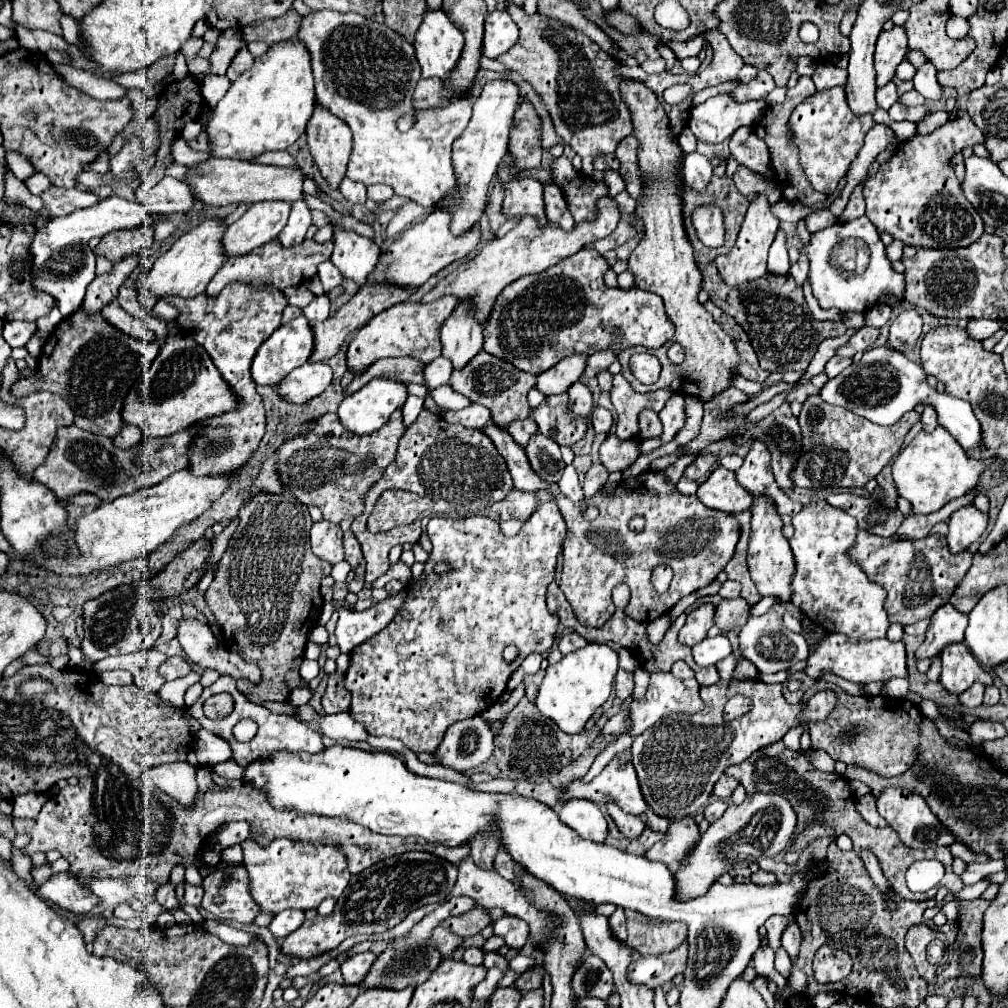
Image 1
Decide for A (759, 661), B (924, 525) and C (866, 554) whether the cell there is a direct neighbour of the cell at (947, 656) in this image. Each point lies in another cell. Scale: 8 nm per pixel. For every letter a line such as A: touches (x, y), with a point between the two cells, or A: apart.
A: apart
B: apart
C: apart

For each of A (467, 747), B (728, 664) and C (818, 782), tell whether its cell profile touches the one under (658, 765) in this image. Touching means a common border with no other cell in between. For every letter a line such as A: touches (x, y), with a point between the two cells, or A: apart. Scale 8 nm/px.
A: apart
B: touches (726, 680)
C: touches (761, 748)

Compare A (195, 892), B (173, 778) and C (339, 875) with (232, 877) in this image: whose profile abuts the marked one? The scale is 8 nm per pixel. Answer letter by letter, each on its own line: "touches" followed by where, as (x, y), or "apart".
A: touches (202, 895)
B: apart
C: touches (247, 888)

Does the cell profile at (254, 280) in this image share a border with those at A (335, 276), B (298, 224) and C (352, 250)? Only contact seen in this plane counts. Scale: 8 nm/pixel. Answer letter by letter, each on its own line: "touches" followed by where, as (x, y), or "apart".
A: touches (319, 264)
B: touches (289, 246)
C: touches (332, 249)

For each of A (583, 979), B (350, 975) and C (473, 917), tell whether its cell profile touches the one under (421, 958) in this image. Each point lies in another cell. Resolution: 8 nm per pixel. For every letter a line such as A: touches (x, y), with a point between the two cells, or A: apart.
A: apart
B: touches (367, 970)
C: touches (457, 915)

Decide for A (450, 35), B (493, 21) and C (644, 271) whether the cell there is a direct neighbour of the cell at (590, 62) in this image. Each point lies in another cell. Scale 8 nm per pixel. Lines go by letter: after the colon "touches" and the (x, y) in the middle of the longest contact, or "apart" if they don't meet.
A: apart
B: touches (518, 33)
C: touches (628, 106)

